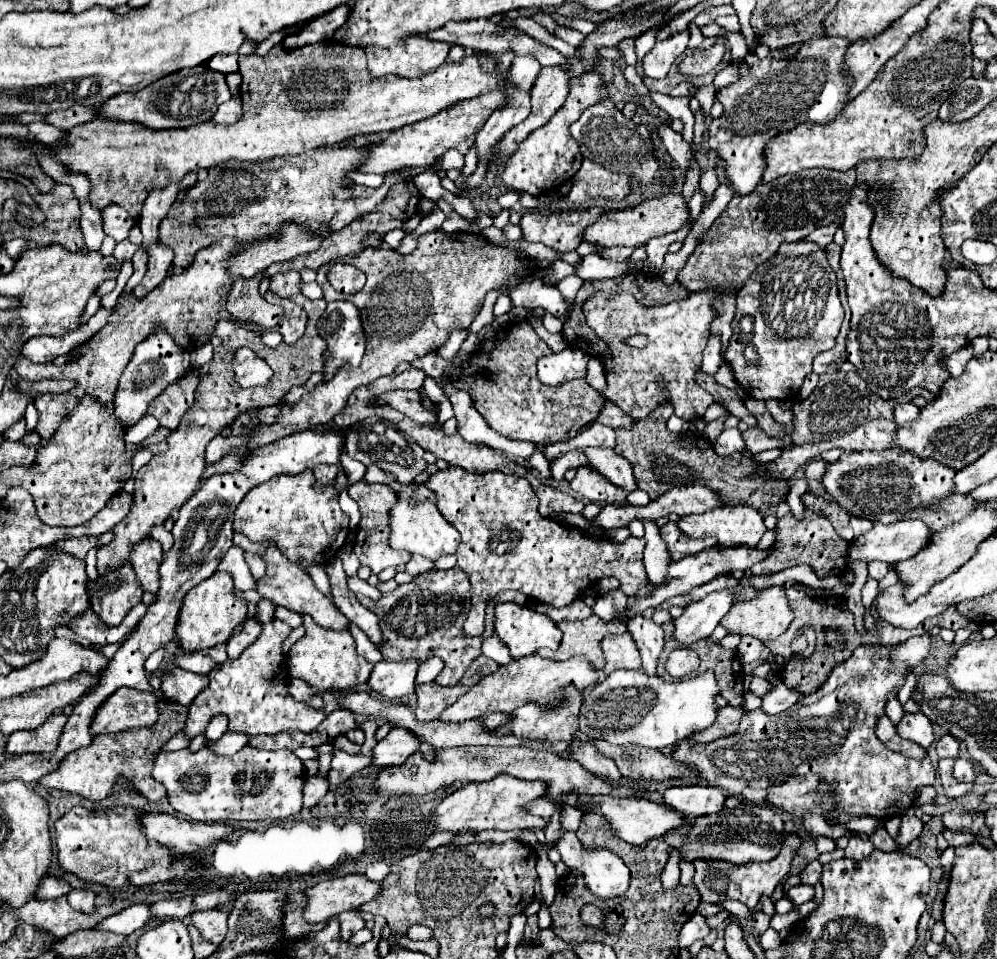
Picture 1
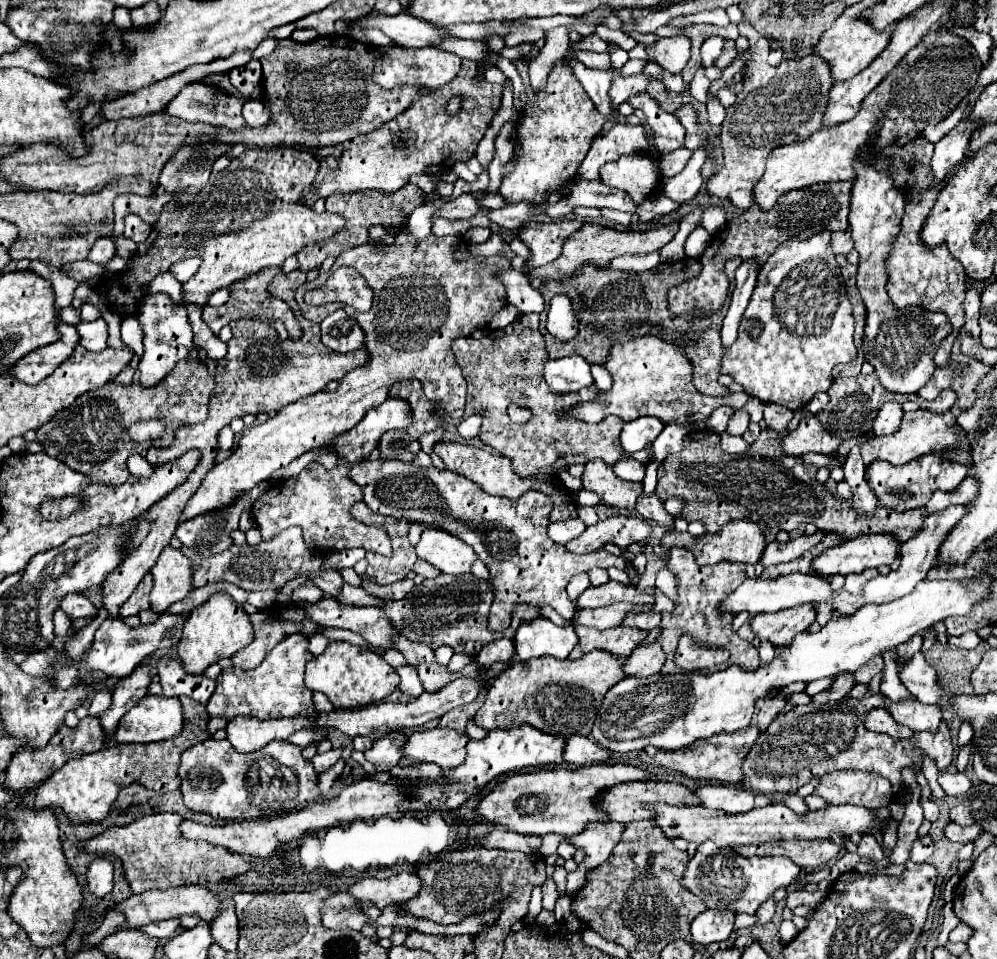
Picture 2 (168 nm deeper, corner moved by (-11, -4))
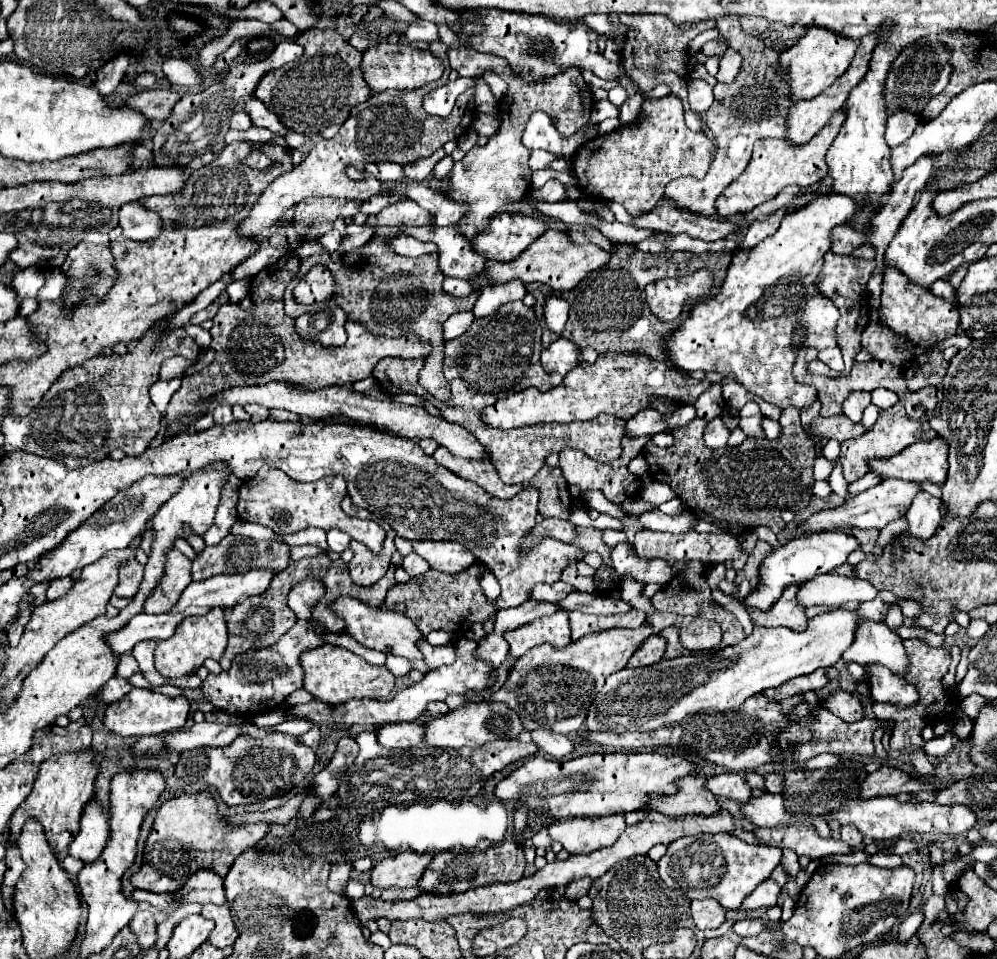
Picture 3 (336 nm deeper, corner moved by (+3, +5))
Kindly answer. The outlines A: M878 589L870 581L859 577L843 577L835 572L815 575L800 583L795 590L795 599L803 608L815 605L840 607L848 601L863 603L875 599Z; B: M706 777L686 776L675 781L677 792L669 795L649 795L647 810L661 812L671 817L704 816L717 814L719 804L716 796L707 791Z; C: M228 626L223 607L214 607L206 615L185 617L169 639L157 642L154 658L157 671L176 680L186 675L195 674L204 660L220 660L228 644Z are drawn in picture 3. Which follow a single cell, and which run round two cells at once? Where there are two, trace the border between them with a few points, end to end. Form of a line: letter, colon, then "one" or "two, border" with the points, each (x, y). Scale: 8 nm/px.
A: one
B: one
C: one

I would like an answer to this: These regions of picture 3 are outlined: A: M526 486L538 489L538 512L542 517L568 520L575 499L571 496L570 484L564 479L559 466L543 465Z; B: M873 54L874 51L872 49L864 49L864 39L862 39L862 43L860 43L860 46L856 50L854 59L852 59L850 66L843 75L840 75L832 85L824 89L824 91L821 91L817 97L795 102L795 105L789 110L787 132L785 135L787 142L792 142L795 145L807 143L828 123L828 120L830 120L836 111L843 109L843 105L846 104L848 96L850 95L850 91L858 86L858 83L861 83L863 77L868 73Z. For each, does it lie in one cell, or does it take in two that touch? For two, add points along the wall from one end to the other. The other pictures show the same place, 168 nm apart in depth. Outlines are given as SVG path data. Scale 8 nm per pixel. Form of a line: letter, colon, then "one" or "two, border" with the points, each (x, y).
A: one
B: one

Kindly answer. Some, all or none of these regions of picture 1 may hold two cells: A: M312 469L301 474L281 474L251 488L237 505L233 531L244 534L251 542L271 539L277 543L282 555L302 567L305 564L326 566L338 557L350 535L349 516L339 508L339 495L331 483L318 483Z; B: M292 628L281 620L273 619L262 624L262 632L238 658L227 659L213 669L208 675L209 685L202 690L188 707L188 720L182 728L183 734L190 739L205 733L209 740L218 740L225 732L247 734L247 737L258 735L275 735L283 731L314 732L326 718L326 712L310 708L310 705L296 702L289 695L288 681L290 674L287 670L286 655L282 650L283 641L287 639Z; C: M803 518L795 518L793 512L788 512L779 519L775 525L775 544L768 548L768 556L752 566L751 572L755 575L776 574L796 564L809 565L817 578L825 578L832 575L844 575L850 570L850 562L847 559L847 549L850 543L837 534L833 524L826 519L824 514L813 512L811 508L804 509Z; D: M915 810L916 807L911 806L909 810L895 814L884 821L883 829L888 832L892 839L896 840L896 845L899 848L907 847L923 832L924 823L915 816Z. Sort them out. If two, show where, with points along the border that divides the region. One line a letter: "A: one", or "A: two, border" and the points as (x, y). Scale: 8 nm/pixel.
A: one
B: two, border (228, 730), (227, 719), (223, 714), (217, 713), (206, 723), (205, 732)
C: one
D: two, border (900, 814), (900, 827), (895, 836), (896, 839)

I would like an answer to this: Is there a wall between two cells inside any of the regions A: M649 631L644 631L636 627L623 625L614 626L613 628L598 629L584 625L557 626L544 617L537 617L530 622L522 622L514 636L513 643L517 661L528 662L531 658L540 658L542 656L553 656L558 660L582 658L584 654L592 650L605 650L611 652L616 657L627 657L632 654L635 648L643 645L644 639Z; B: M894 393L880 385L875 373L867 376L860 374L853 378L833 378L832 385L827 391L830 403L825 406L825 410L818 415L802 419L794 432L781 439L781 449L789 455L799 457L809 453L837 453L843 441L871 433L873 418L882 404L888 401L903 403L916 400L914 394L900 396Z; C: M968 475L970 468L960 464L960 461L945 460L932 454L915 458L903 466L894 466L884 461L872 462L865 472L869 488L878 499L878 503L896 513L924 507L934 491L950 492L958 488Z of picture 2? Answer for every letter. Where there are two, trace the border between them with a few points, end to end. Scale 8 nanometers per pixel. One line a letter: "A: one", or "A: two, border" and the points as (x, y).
A: two, border (574, 625), (573, 629), (578, 639), (569, 653), (569, 658)
B: two, border (817, 415), (817, 419), (827, 431), (843, 440)
C: one

